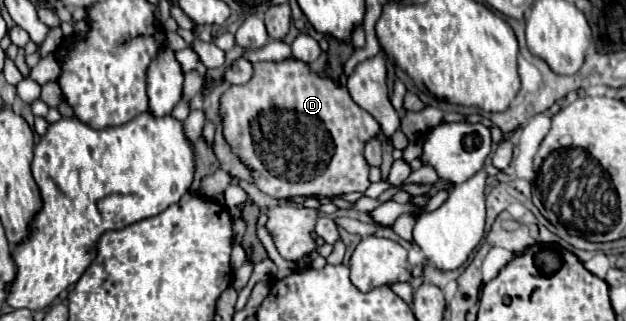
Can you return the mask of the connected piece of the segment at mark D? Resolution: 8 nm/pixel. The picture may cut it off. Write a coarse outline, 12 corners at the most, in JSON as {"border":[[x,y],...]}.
{"border":[[296,58],[220,96],[272,198],[364,192],[380,124]]}

